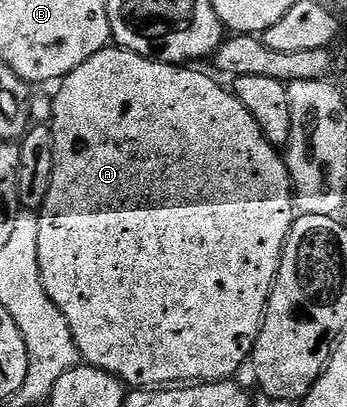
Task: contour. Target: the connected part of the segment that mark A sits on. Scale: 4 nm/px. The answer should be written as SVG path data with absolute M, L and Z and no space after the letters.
M108 47L97 51L97 55L93 55L93 59L85 59L85 63L81 63L81 67L77 67L68 77L58 82L56 89L59 90L53 93L55 106L49 122L49 128L53 135L53 179L49 183L49 195L45 195L45 203L42 209L38 210L37 263L41 267L41 283L45 283L45 291L49 295L49 299L53 299L53 303L57 303L61 315L65 315L65 319L69 319L69 331L73 331L73 339L79 348L80 358L95 369L113 375L117 380L122 381L124 386L131 389L162 389L188 383L225 381L234 378L243 366L250 362L251 352L255 349L255 344L259 338L267 304L277 279L279 260L283 254L289 231L293 227L297 216L295 195L291 188L291 176L287 170L284 154L277 151L276 146L269 143L269 139L265 139L261 127L257 127L257 119L253 119L253 115L249 115L247 108L236 99L230 88L222 89L214 81L216 78L210 72L208 72L209 74L198 73L195 69L198 68L167 65L163 61L151 61L148 57L142 57L128 49Z

